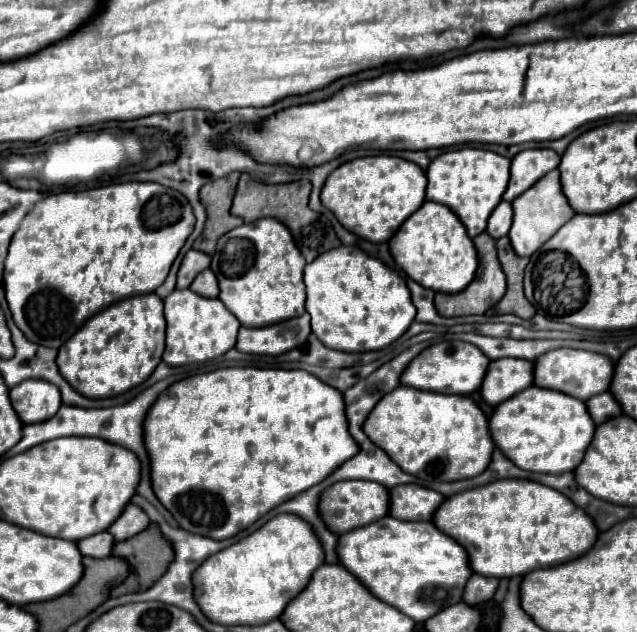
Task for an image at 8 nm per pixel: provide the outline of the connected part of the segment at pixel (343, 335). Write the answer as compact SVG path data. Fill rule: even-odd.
M353 245L331 249L309 263L305 267L305 287L311 329L329 349L351 353L379 351L397 341L415 319L415 307L405 279Z

